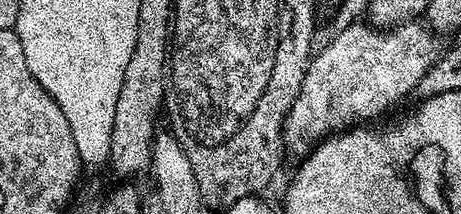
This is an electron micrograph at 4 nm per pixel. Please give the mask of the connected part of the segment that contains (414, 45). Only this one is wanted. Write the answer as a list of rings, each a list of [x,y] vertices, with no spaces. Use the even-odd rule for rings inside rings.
[[[407,19],[388,27],[373,26],[371,23],[355,24],[349,22],[339,29],[340,33],[321,50],[313,55],[307,63],[300,89],[291,100],[283,115],[282,144],[296,155],[303,157],[309,151],[312,140],[319,141],[333,130],[344,130],[357,122],[366,122],[370,116],[387,110],[404,96],[404,91],[411,89],[426,74],[430,66],[439,58],[442,45],[435,40],[431,27],[423,23],[415,24],[415,19]]]

